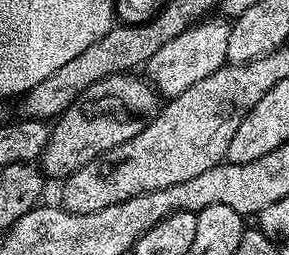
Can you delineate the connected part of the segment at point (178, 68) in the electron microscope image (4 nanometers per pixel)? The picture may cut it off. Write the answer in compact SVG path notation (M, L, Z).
M224 17L220 19L205 18L203 21L187 27L174 41L166 41L154 57L146 65L146 75L154 84L161 96L171 97L190 89L198 81L210 77L210 73L217 71L219 67L228 63L226 53L226 41L228 40L229 20Z

